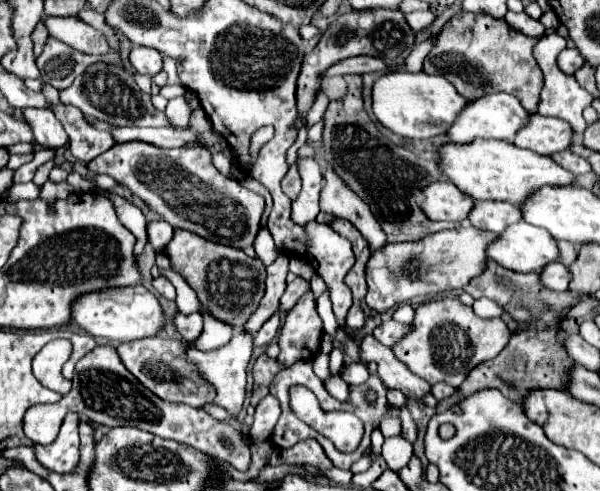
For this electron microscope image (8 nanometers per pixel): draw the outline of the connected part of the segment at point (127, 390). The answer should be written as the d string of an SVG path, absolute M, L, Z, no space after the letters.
M96 346L76 364L72 390L62 396L60 402L32 406L24 416L24 434L36 444L50 444L56 440L60 422L68 412L82 412L84 418L108 428L130 426L146 430L160 438L172 438L190 444L218 460L228 462L240 472L248 470L250 466L250 444L236 428L214 420L200 408L158 400L158 396L154 396L136 380L136 376L132 376L132 372L128 372L114 346Z

